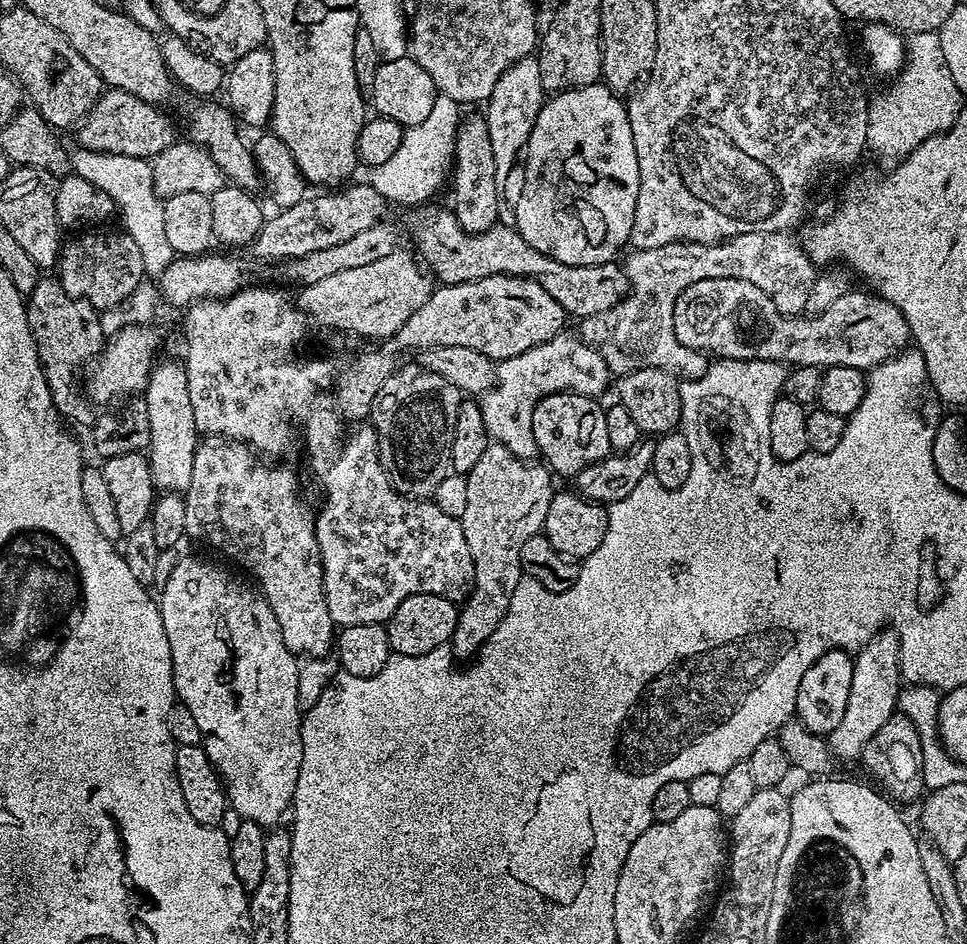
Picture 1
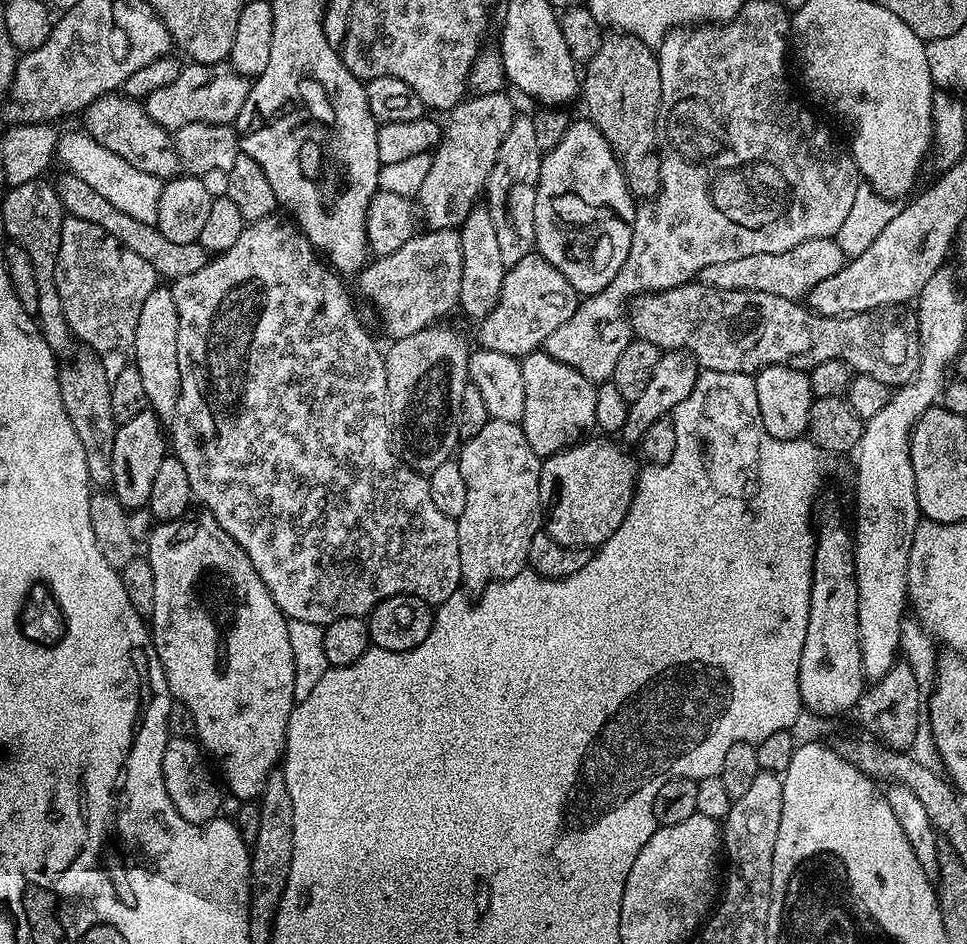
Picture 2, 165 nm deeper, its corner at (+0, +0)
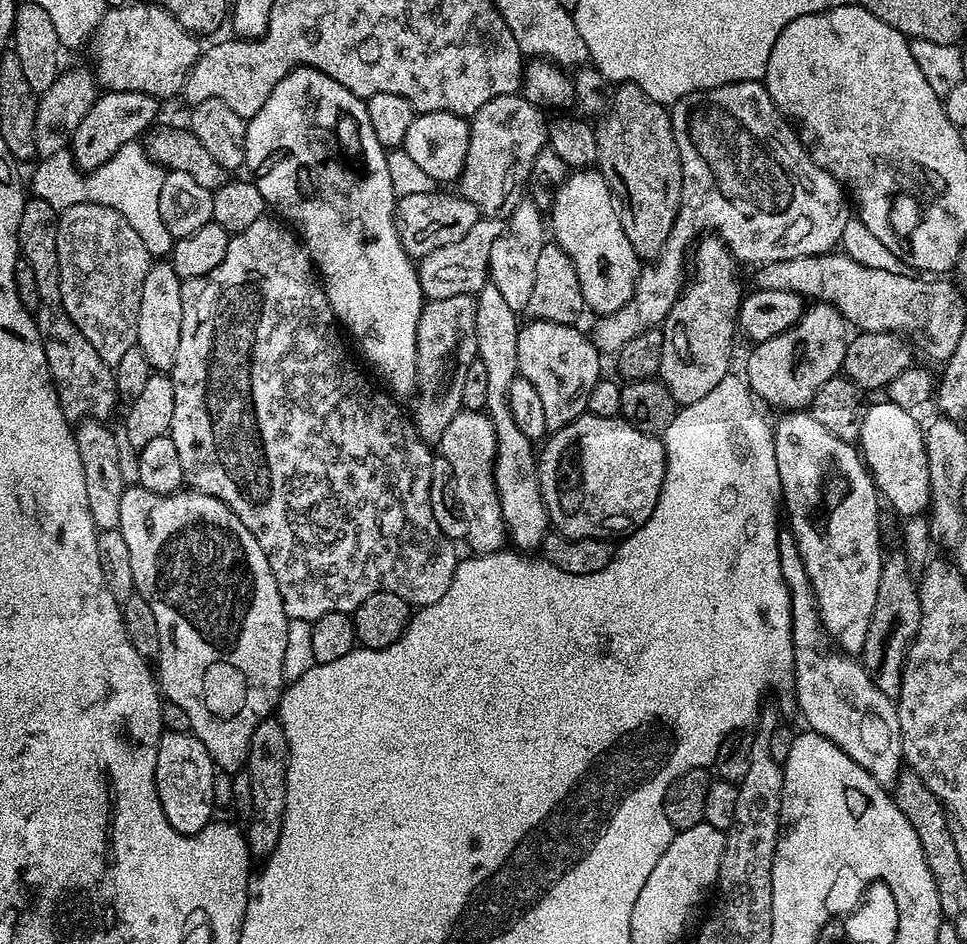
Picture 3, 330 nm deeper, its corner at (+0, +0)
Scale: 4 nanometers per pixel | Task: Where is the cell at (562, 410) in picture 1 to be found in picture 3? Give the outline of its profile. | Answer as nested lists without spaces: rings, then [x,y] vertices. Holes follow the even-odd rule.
[[[535,318],[527,322],[529,324],[525,323],[518,334],[518,372],[528,379],[530,386],[534,386],[534,390],[538,390],[546,413],[546,426],[549,430],[555,430],[574,422],[579,416],[588,412],[590,390],[594,390],[596,383],[602,379],[602,372],[600,372],[602,354],[585,333],[583,336],[579,332],[579,327]]]

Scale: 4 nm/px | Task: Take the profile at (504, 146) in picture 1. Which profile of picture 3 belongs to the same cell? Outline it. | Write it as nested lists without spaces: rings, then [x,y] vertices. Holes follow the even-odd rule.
[[[531,198],[521,200],[506,218],[500,236],[490,246],[488,275],[490,283],[502,294],[506,306],[520,314],[527,309],[530,294],[534,290],[538,254],[546,242],[546,216]]]

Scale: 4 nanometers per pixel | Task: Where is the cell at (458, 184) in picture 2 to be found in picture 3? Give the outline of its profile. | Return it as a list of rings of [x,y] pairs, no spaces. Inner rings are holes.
[[[523,94],[490,98],[470,117],[466,162],[458,181],[459,195],[465,196],[484,218],[507,218],[525,199],[530,166],[548,143],[545,113]]]

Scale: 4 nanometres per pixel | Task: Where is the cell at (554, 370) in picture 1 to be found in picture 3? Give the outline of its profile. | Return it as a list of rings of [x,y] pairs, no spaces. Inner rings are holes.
[[[743,80],[707,88],[705,92],[691,92],[671,105],[670,115],[682,170],[680,209],[659,256],[637,275],[636,290],[626,306],[595,321],[590,339],[601,354],[615,354],[630,338],[663,325],[685,283],[686,257],[701,234],[715,233],[737,261],[759,266],[772,260],[822,256],[833,251],[850,218],[845,189],[826,169],[814,163],[803,139],[796,137],[797,129],[780,115],[761,81]]]

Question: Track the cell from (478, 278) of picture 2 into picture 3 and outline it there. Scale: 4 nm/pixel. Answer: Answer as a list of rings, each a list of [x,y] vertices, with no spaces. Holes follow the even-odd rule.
[[[491,284],[484,287],[474,296],[476,302],[476,355],[486,366],[486,409],[496,431],[496,489],[500,495],[500,505],[504,522],[508,530],[508,540],[513,549],[528,554],[531,548],[539,549],[544,537],[550,531],[548,511],[544,505],[544,496],[540,492],[540,469],[538,456],[534,451],[533,441],[518,430],[518,422],[510,414],[508,391],[510,382],[518,375],[518,334],[521,325],[516,324],[518,313],[510,310],[502,294]],[[533,448],[533,452],[532,452]]]

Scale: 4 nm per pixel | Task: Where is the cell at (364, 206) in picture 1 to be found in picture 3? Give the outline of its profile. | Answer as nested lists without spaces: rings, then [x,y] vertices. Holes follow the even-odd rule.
[[[433,190],[426,194],[406,194],[396,201],[396,230],[406,254],[419,258],[430,254],[430,250],[438,250],[438,246],[450,246],[450,242],[458,242],[481,220],[480,211],[465,196]]]

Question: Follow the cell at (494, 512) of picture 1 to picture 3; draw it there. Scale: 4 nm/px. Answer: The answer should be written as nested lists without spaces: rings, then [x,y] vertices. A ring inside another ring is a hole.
[[[462,410],[454,414],[450,426],[446,426],[446,434],[438,442],[438,452],[454,470],[456,497],[466,518],[466,544],[476,554],[501,551],[508,540],[508,530],[496,489],[496,431],[487,411]]]

